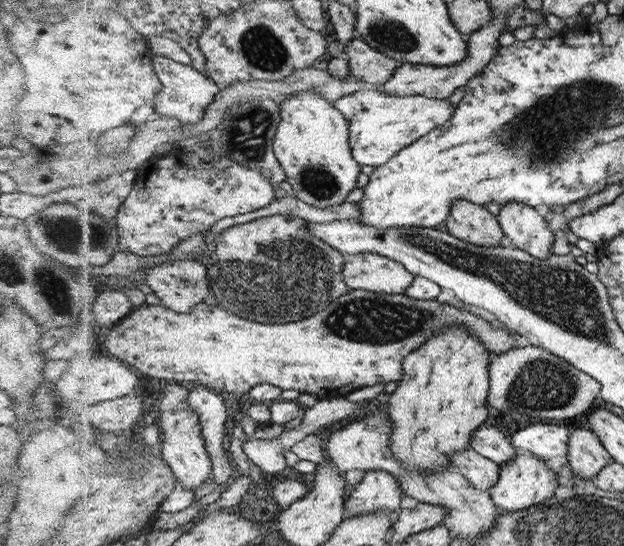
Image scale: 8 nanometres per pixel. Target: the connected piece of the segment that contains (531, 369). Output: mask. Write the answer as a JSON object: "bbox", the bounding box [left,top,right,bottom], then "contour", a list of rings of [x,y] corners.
{"bbox":[489,345,602,420],"contour":[[[535,345],[513,347],[503,354],[493,355],[490,372],[489,406],[497,410],[514,410],[535,420],[563,420],[593,410],[599,402],[602,386],[595,377]]]}

